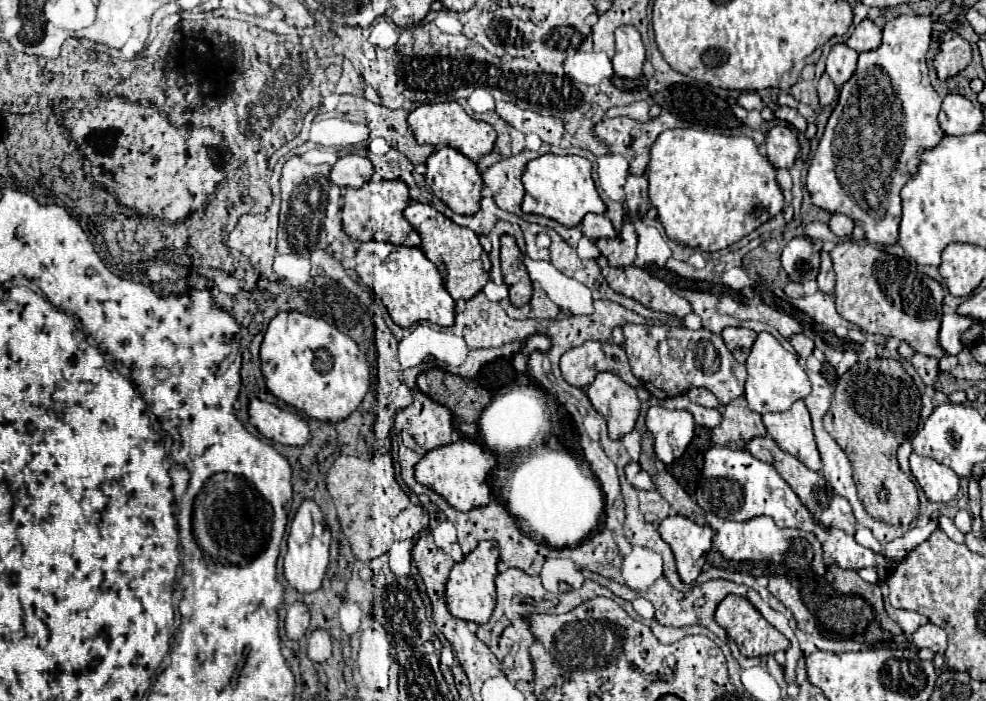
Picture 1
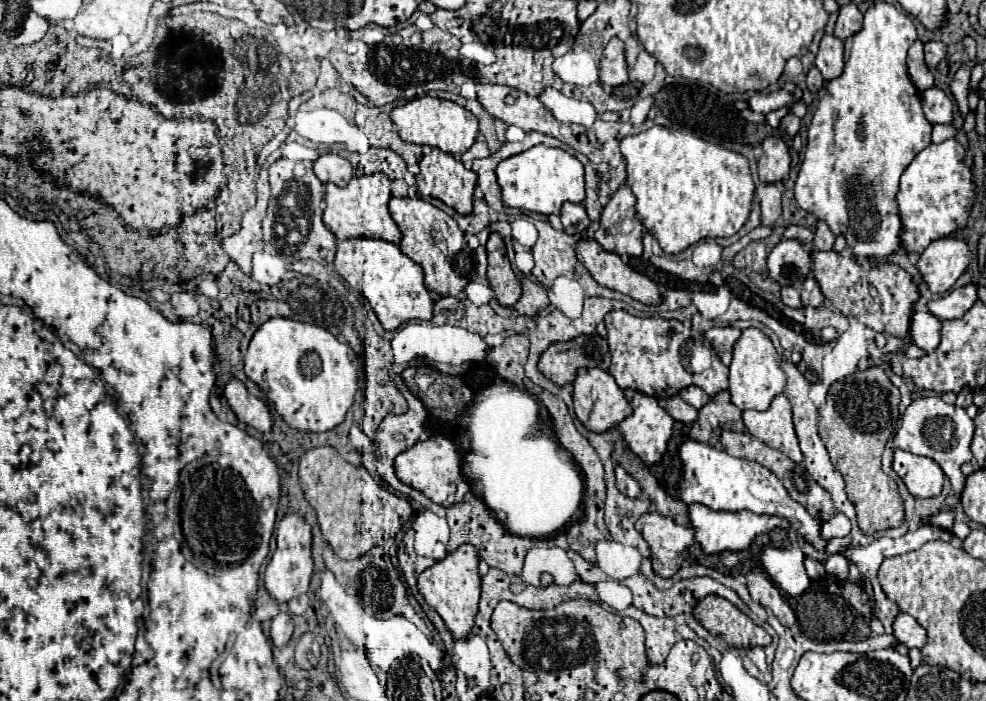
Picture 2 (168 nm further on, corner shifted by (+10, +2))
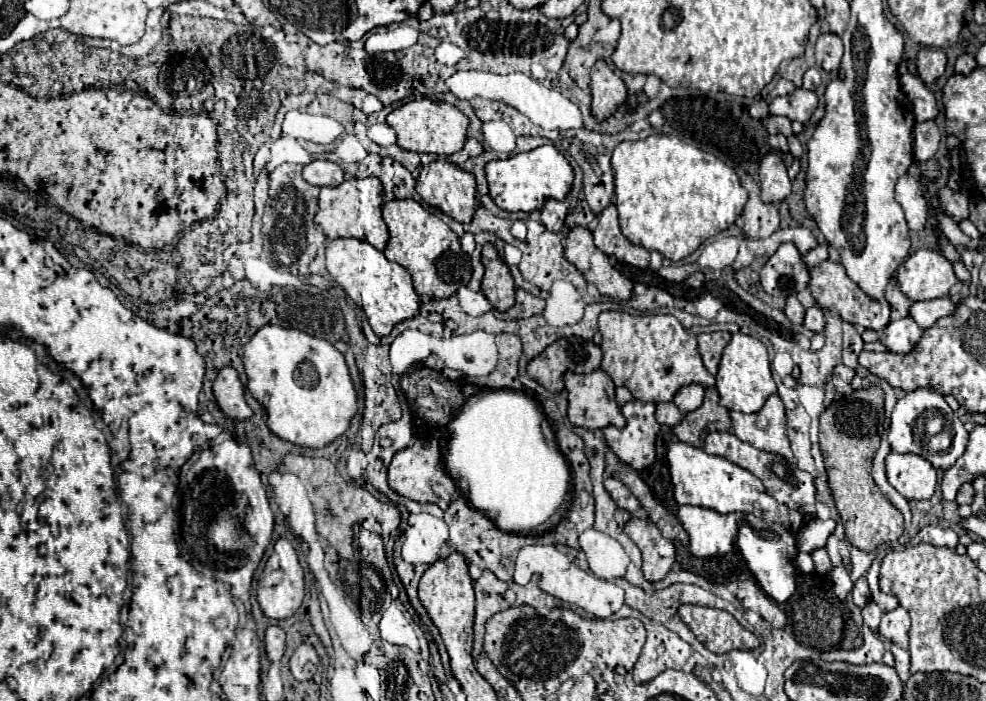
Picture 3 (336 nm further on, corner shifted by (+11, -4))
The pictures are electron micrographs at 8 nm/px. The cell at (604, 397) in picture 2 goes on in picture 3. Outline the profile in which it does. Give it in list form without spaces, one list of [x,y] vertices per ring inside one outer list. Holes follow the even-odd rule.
[[[595,369],[593,373],[585,373],[585,375],[567,371],[563,375],[563,381],[569,393],[569,421],[573,425],[585,427],[585,429],[603,429],[607,425],[613,425],[617,429],[625,427],[625,417],[621,415],[615,403],[615,385],[603,369]]]

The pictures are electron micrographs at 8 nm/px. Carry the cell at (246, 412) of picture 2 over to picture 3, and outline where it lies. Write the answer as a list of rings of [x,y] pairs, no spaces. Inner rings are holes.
[[[223,367],[213,383],[213,395],[217,405],[227,417],[233,419],[249,419],[253,411],[245,403],[243,397],[243,385],[239,381],[239,375],[233,367]]]

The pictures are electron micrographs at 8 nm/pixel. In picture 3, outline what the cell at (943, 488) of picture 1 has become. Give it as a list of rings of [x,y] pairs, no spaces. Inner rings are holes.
[[[889,453],[885,457],[887,481],[905,499],[929,499],[935,493],[937,473],[933,465],[921,455]]]

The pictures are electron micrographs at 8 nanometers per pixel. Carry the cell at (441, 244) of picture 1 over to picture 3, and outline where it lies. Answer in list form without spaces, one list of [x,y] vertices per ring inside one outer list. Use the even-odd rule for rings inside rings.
[[[393,199],[383,203],[383,221],[387,223],[389,229],[389,241],[385,247],[385,257],[389,261],[399,263],[401,267],[405,267],[411,273],[413,279],[413,287],[417,291],[417,295],[425,295],[431,299],[443,299],[443,297],[451,297],[453,293],[457,293],[459,287],[467,285],[471,279],[471,257],[461,249],[459,237],[433,213],[425,211],[417,201],[413,199]]]

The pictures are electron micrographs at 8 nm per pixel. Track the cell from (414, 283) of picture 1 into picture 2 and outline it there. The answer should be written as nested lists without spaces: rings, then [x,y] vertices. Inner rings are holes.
[[[366,237],[340,241],[334,269],[350,283],[352,289],[356,289],[368,299],[386,331],[394,331],[410,319],[428,321],[434,315],[434,301],[424,285],[424,269],[410,257],[406,257],[400,247],[390,241]]]

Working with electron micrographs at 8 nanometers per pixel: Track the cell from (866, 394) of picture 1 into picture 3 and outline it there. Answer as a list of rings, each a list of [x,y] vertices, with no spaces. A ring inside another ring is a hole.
[[[869,387],[841,395],[821,413],[819,423],[819,445],[847,541],[869,553],[879,545],[895,543],[903,533],[903,515],[883,497],[871,479],[871,461],[883,433],[883,391],[879,387]]]

